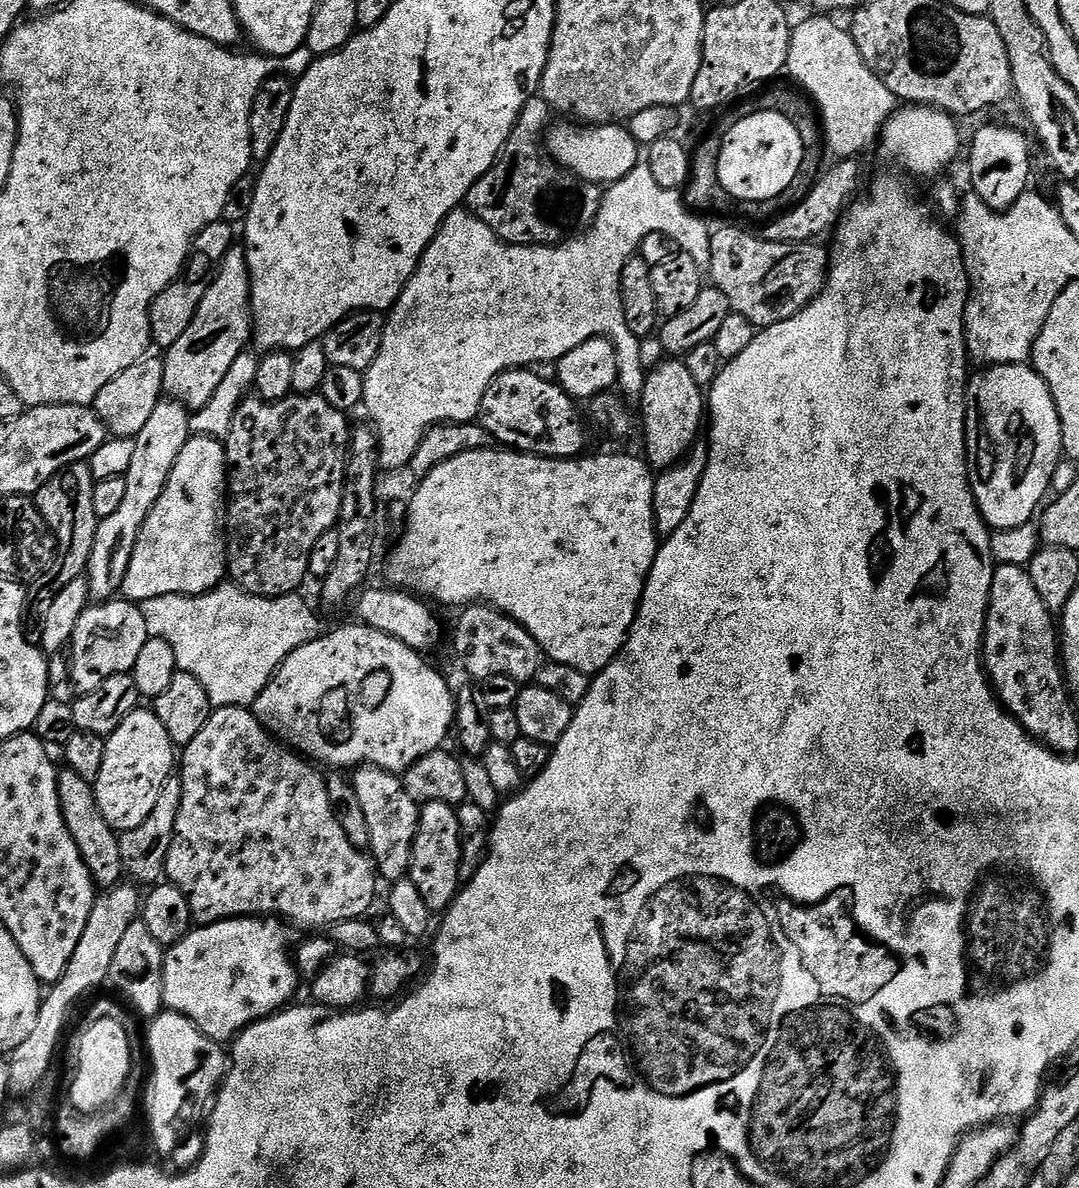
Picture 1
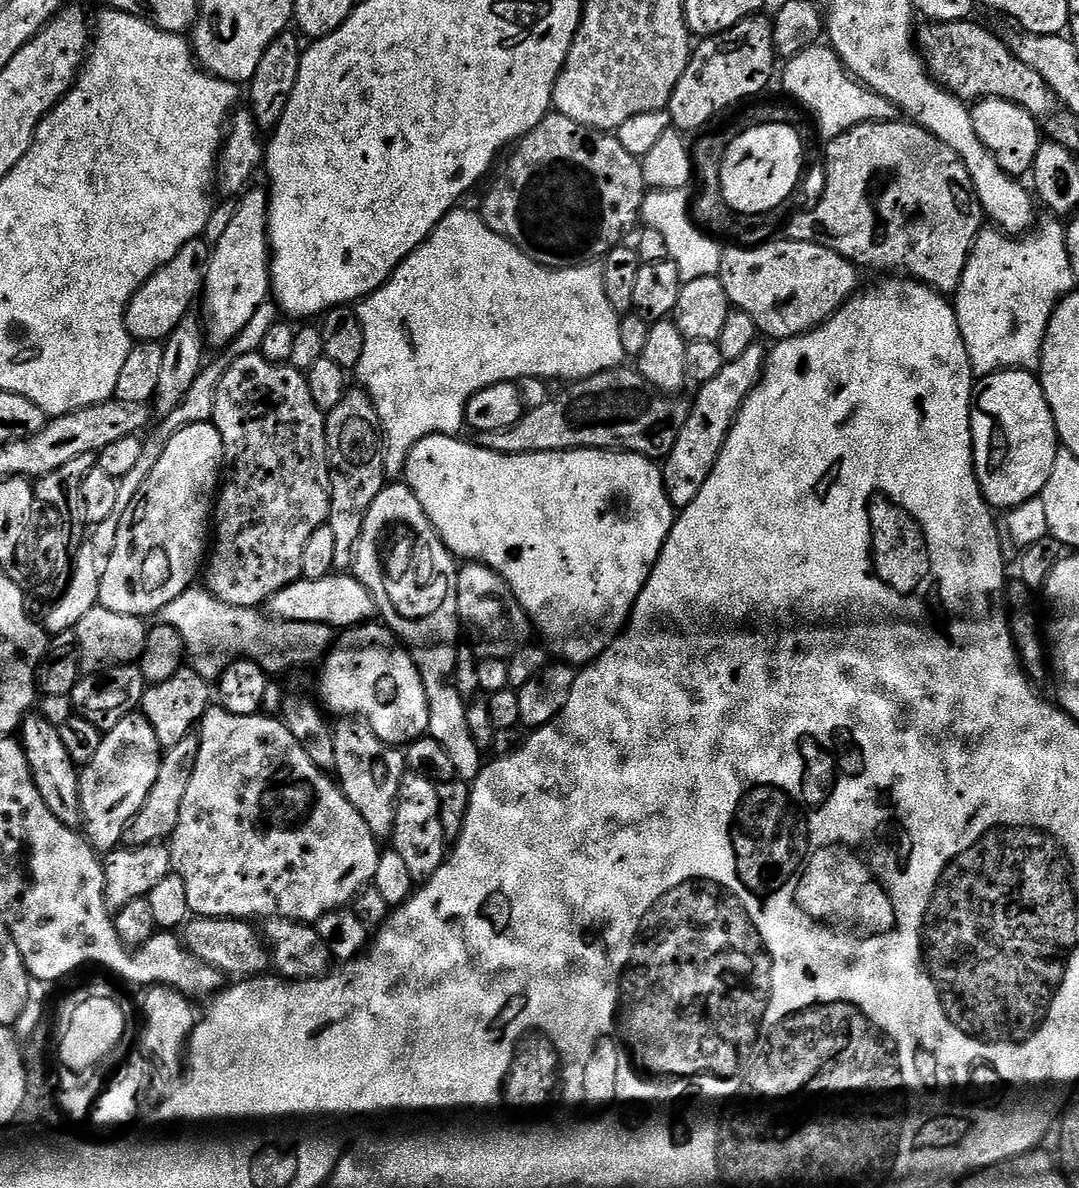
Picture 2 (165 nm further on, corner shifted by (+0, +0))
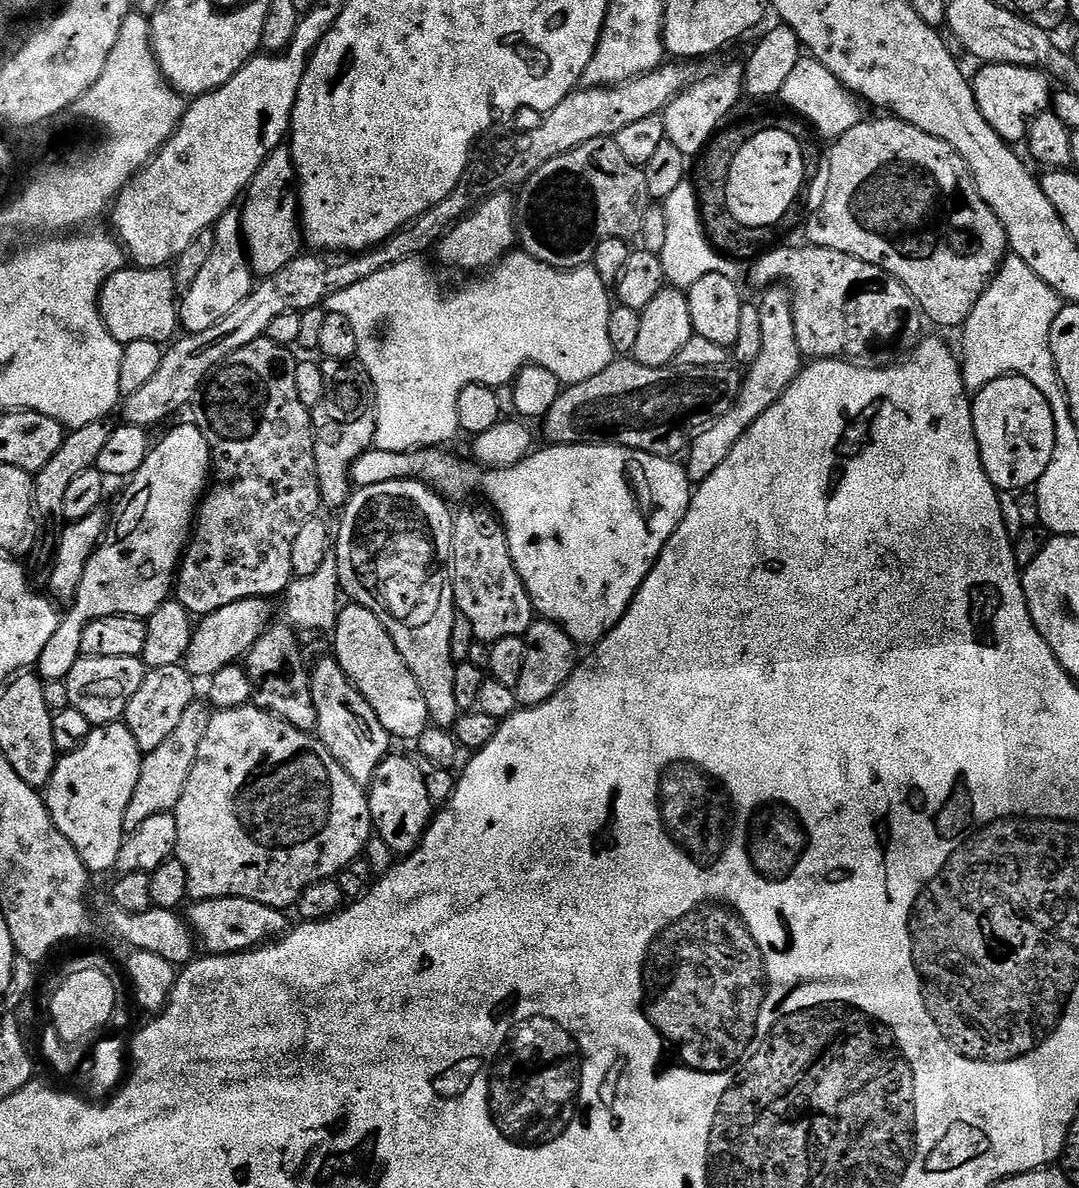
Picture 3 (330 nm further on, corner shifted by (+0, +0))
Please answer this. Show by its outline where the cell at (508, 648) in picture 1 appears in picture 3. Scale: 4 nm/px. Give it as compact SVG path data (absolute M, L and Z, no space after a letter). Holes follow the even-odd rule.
M480 504L455 513L447 575L457 613L469 620L477 641L491 646L502 638L523 636L532 625L534 609L518 570L514 570L504 524L491 507Z

